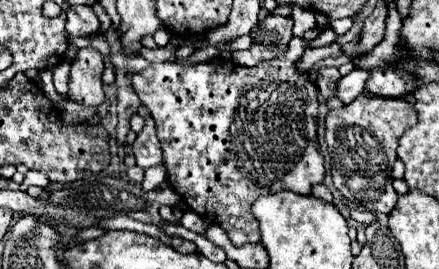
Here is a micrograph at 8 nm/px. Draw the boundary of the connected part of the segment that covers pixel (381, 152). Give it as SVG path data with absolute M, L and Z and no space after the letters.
M361 94L351 104L331 110L325 118L325 142L331 154L331 176L335 188L349 202L361 204L371 212L389 214L397 202L397 194L391 186L391 168L397 160L397 140L415 124L417 112L413 104L403 98L377 98Z

